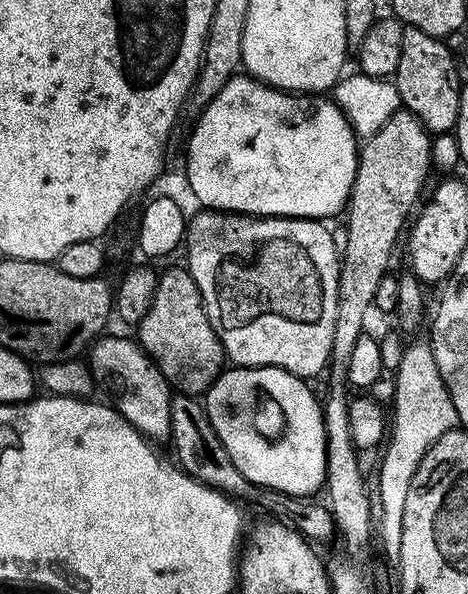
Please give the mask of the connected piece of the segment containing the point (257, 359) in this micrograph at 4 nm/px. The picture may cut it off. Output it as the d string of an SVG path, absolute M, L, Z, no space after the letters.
M200 210L186 226L186 246L188 242L187 269L191 270L193 280L198 284L198 292L204 301L210 324L224 346L229 363L237 367L277 366L286 372L294 373L305 380L312 380L315 374L323 375L329 365L331 341L334 338L337 314L337 288L340 272L340 252L331 232L325 223L309 218L269 218L267 216L233 215L224 212Z

